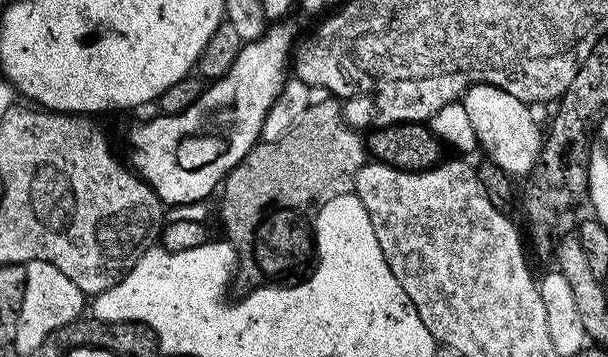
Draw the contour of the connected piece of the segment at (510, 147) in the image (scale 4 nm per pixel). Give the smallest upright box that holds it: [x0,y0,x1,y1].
[463,85,543,178]

